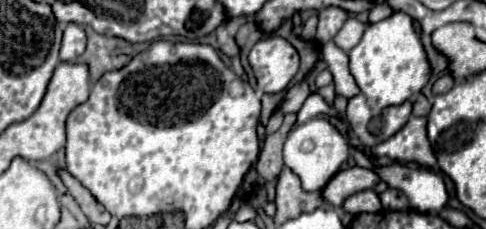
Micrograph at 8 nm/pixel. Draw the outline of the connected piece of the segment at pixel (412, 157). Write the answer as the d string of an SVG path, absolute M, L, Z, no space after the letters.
M412 116L404 128L382 144L365 151L373 157L388 156L391 160L406 164L413 162L424 170L436 170L436 156L426 136L426 118Z

